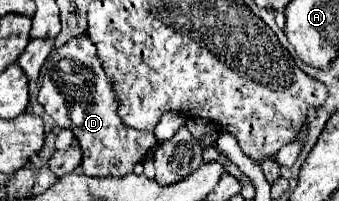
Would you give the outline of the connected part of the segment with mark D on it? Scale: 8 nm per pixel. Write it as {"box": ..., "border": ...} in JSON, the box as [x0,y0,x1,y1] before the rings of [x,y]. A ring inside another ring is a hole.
{"box":[38,36,156,176],"border":[[[88,36],[70,38],[46,58],[38,102],[60,128],[72,130],[82,148],[82,172],[86,176],[126,176],[156,144],[152,132],[132,130],[118,120],[118,100],[102,72],[96,48]]]}

